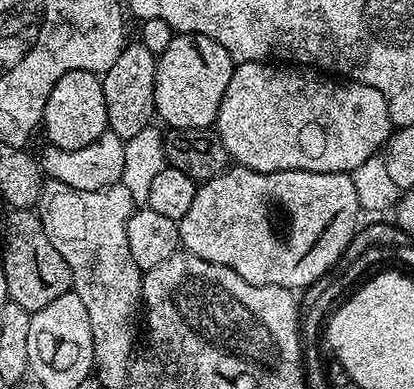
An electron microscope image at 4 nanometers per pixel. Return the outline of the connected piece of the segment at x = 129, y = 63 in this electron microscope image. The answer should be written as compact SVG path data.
M141 43L125 44L122 55L110 71L102 75L104 94L106 95L106 119L108 128L114 135L118 135L124 142L143 128L151 126L156 117L154 103L154 83L156 82L157 56L146 49Z

